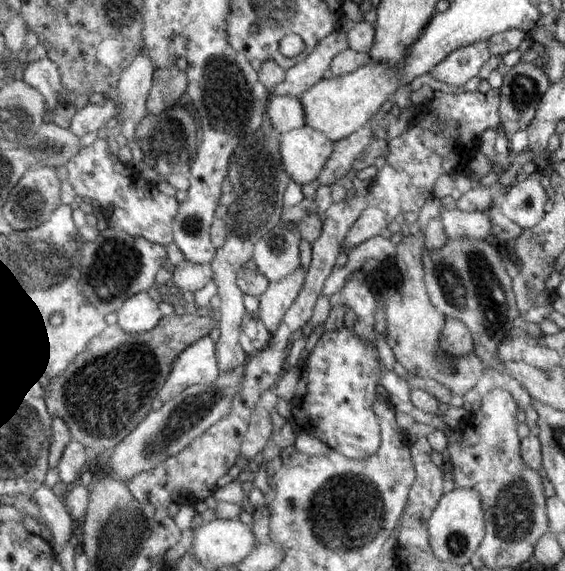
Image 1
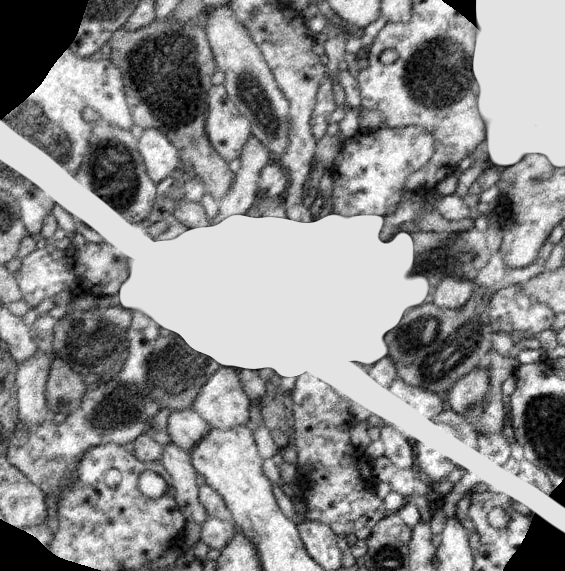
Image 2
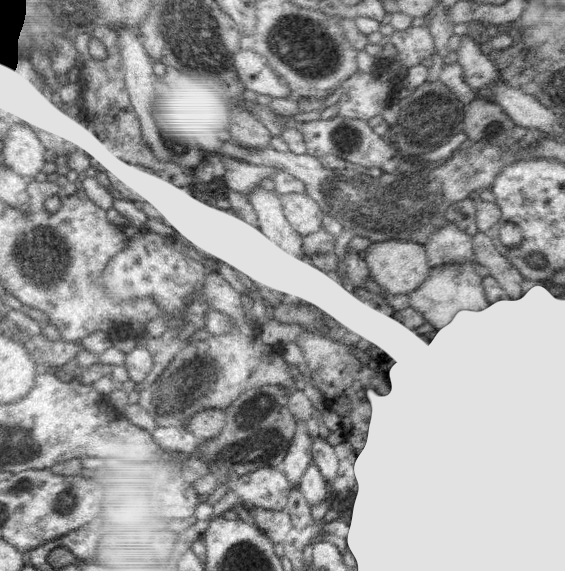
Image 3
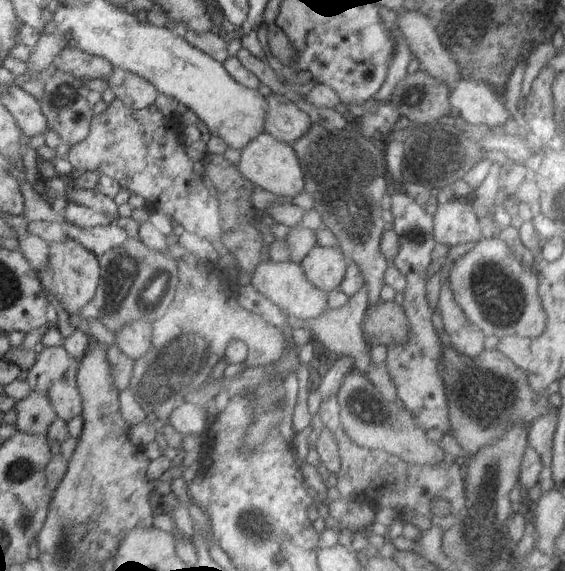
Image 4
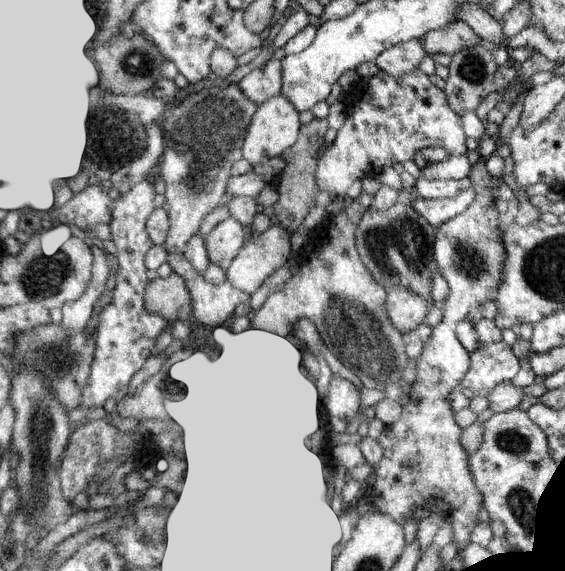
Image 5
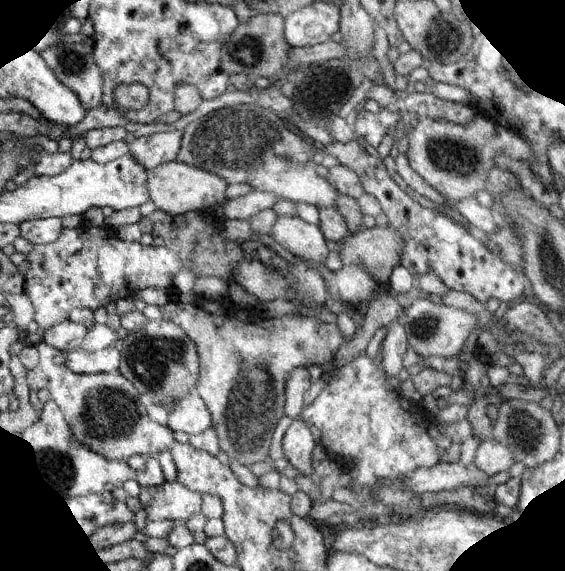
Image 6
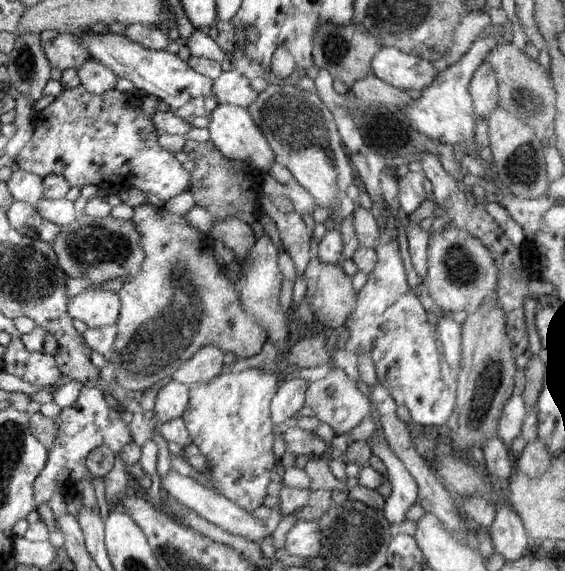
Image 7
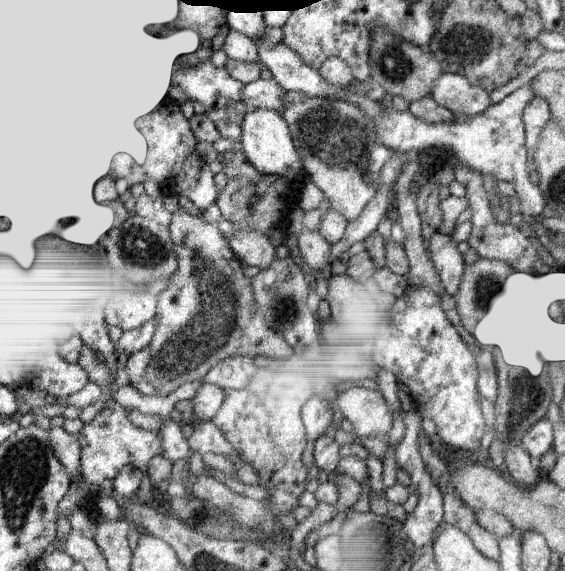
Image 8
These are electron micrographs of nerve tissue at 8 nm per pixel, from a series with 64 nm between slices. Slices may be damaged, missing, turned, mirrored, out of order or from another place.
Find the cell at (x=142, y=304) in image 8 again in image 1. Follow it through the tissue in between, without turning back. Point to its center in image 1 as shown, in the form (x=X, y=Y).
(x=455, y=340)

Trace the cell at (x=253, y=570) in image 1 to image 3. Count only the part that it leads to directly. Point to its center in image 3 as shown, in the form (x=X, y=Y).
(x=12, y=188)

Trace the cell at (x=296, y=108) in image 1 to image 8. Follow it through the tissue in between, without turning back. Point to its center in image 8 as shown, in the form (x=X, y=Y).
(x=265, y=94)

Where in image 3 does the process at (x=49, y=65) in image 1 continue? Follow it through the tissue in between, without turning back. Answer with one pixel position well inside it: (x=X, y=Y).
(x=462, y=11)

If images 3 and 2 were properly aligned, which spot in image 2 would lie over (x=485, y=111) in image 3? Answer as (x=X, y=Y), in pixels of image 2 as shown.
(x=51, y=382)

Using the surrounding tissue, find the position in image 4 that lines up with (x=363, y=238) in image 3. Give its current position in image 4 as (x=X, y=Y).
(x=308, y=203)

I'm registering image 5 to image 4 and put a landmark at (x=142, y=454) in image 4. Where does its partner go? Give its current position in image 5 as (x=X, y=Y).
(x=388, y=435)

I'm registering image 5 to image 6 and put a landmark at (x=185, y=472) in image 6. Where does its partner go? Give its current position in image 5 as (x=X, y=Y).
(x=452, y=352)

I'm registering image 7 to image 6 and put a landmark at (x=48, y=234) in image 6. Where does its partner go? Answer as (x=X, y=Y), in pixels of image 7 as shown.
(x=95, y=87)

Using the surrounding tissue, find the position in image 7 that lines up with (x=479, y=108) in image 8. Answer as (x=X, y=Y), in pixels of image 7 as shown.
(x=419, y=80)

